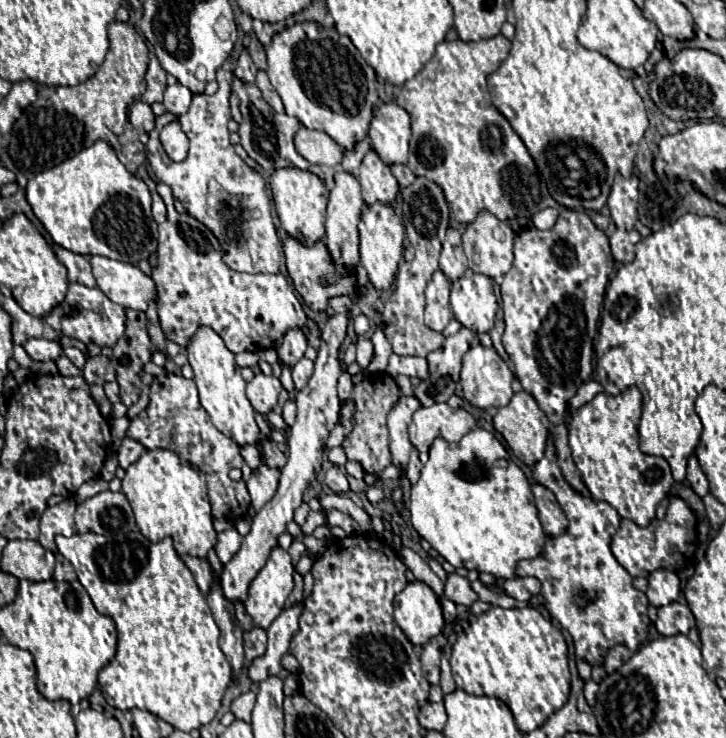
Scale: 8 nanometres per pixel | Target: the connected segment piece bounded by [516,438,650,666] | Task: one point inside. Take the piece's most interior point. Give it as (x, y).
(586, 591)

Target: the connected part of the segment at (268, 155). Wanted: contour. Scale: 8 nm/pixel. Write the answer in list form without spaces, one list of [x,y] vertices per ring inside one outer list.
[[[234,78],[234,86],[232,86],[232,118],[240,124],[240,144],[242,148],[248,152],[248,156],[252,160],[256,160],[266,172],[274,172],[280,168],[300,168],[306,172],[316,174],[318,178],[324,180],[324,172],[320,170],[320,166],[310,164],[308,160],[304,160],[292,144],[292,134],[296,134],[296,130],[300,128],[300,122],[288,114],[276,114],[272,112],[272,106],[262,98],[260,90],[256,84],[244,84],[240,80]]]

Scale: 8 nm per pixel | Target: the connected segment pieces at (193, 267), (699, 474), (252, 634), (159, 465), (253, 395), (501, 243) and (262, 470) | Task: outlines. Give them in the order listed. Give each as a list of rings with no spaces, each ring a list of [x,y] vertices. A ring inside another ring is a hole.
[[[158,184],[158,194],[162,196],[168,218],[158,226],[158,264],[152,268],[152,280],[158,286],[158,316],[164,330],[164,336],[172,342],[176,342],[180,348],[186,348],[192,336],[198,328],[208,326],[212,328],[226,344],[226,348],[232,354],[238,352],[258,352],[266,348],[278,348],[282,344],[282,338],[288,330],[300,328],[304,334],[308,334],[308,316],[302,310],[302,304],[294,296],[292,286],[284,278],[282,272],[278,274],[246,274],[236,272],[228,268],[224,262],[224,250],[218,242],[218,238],[194,216],[180,214],[174,208],[172,190],[166,184]]]
[[[690,456],[690,460],[688,460],[686,478],[688,478],[692,490],[694,490],[700,498],[704,498],[704,496],[708,494],[708,480],[706,480],[706,474],[702,472],[702,468],[700,468],[700,464],[698,464],[698,460],[696,460],[694,456]]]
[[[252,628],[244,634],[244,654],[246,662],[250,664],[254,658],[264,656],[266,652],[266,632],[262,628]]]
[[[168,450],[144,452],[144,456],[140,456],[140,460],[126,470],[126,476],[122,480],[122,492],[134,510],[134,518],[140,532],[150,542],[160,542],[162,538],[170,536],[180,556],[188,554],[194,558],[206,558],[208,552],[216,546],[216,530],[212,526],[212,510],[210,510],[210,502],[206,494],[206,480],[200,470],[184,464],[174,452],[168,452]]]
[[[258,372],[246,386],[246,396],[254,410],[260,414],[268,414],[278,404],[280,392],[282,392],[280,380],[274,376],[266,376],[262,372]]]
[[[480,212],[462,234],[468,268],[474,274],[484,274],[492,280],[504,276],[514,260],[512,240],[514,230],[508,224],[496,220],[490,212]]]
[[[260,464],[250,480],[248,480],[248,492],[252,496],[252,514],[260,510],[260,504],[266,504],[268,500],[272,500],[272,496],[276,494],[276,488],[278,488],[278,478],[280,478],[280,470],[274,470],[270,466],[264,466]]]

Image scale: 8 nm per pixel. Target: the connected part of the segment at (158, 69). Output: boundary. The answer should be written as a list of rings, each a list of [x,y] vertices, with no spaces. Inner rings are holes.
[[[150,54],[150,66],[146,72],[146,82],[148,82],[148,90],[142,96],[142,102],[152,106],[154,102],[162,102],[162,94],[166,90],[166,72],[162,70],[162,66],[158,64],[158,58],[154,54]]]

